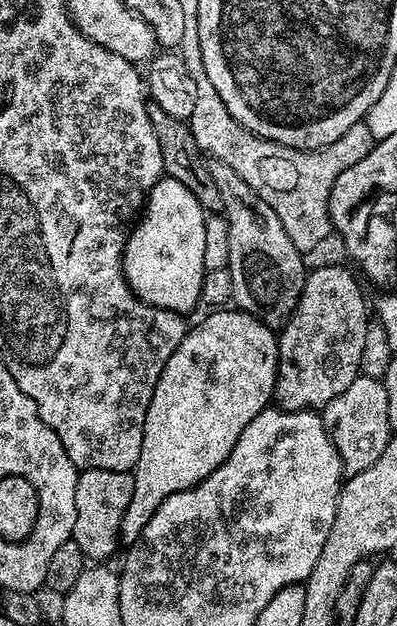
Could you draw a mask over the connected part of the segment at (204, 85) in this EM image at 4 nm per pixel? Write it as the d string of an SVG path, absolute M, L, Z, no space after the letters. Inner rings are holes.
M193 64L190 71L193 82L196 83L196 101L192 106L188 124L198 148L207 158L228 163L228 167L232 167L232 171L236 171L236 175L240 175L240 179L244 179L244 183L248 183L248 187L252 187L252 191L260 199L264 199L264 203L268 203L272 211L276 211L276 219L280 219L284 231L288 233L288 239L292 239L299 253L309 255L326 236L331 236L330 192L336 179L345 169L352 167L352 163L360 163L360 159L364 159L364 155L368 155L368 151L376 143L375 137L368 131L365 120L348 127L348 131L344 131L344 135L340 135L336 143L325 145L322 149L293 149L287 145L278 145L275 141L258 137L230 114L228 107L224 107L224 99L216 95L216 87L212 87L212 79L208 79L202 64Z

